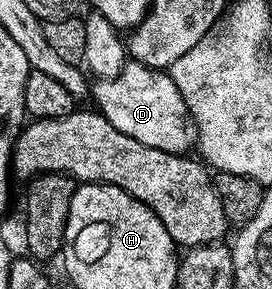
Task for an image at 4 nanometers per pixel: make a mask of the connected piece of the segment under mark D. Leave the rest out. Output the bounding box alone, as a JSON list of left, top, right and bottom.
[91,61,191,155]

